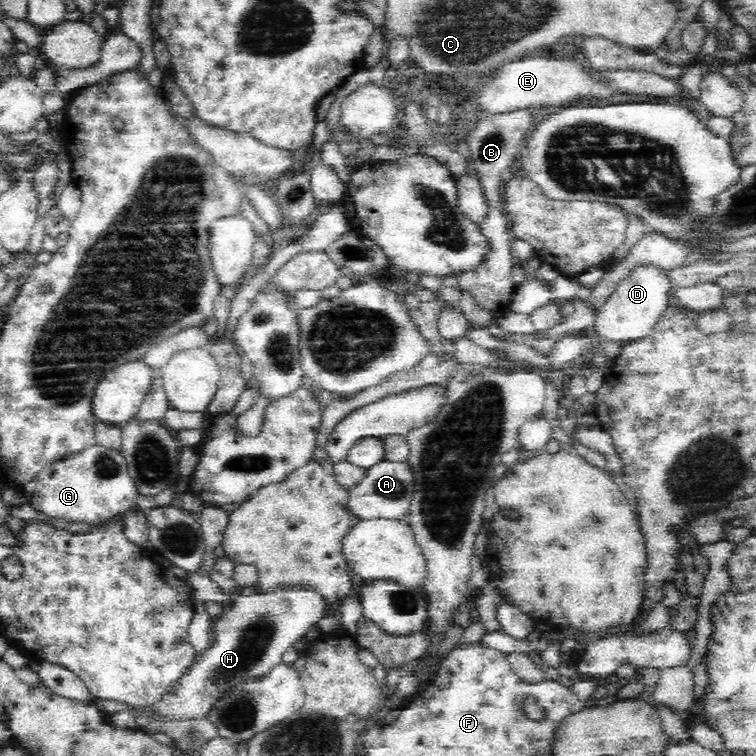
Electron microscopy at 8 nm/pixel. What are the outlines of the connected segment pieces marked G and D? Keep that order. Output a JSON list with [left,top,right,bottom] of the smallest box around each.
[[27,444,138,524],[594,264,675,345]]

